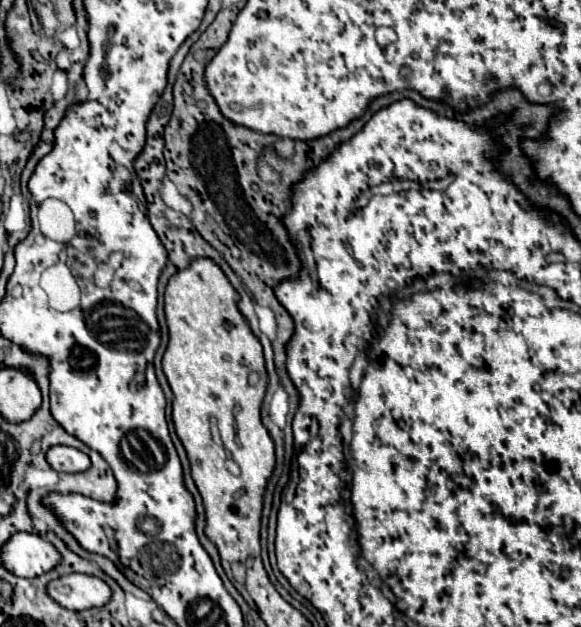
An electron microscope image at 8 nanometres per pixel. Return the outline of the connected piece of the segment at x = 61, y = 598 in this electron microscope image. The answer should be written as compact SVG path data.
M83 573L59 577L47 585L47 591L59 605L73 611L103 607L113 597L111 587L103 579Z

